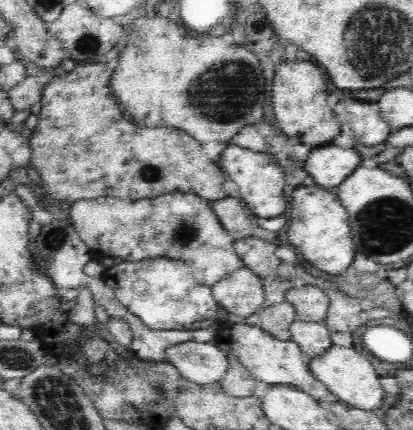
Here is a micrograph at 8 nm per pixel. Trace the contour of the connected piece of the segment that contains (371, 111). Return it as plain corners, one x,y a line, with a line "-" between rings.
376,99
373,101
339,101
332,109
340,123
349,125
357,144
379,145
391,136
391,127
382,114

